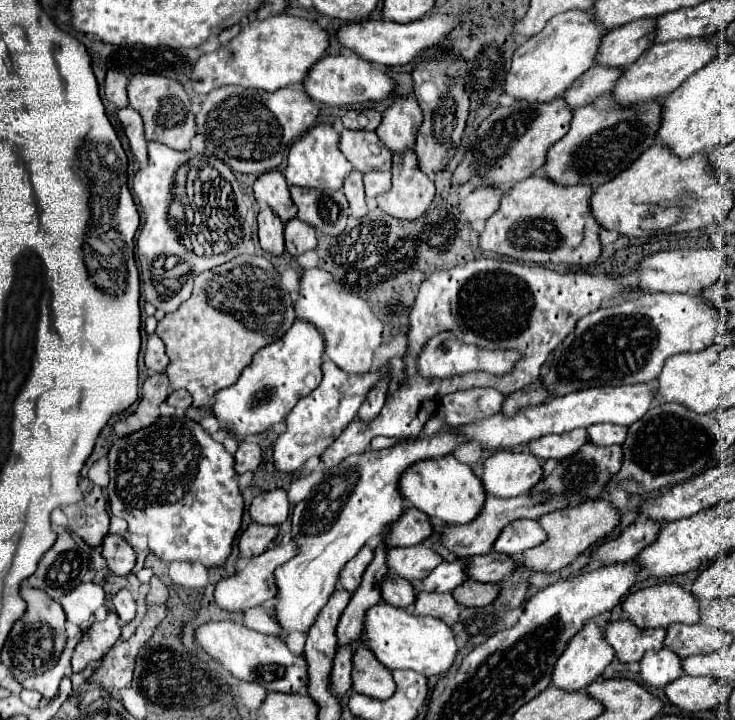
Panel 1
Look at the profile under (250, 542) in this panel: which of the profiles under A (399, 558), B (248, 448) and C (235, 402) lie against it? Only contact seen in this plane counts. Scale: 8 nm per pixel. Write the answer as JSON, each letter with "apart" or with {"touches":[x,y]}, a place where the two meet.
{"A":"apart","B":"apart","C":"apart"}

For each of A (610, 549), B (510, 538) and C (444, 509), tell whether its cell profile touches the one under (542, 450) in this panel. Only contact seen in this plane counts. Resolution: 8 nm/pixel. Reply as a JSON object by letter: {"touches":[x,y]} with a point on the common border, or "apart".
{"A":"apart","B":"apart","C":"apart"}

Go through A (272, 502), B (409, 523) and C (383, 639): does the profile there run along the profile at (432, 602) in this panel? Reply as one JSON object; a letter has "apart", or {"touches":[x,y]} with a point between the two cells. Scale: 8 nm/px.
{"A":"apart","B":"apart","C":{"touches":[431,616]}}

